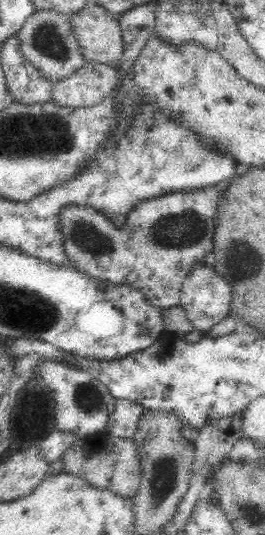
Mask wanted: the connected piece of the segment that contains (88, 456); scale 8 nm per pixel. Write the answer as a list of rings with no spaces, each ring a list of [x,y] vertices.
[[[107,431],[77,440],[62,455],[63,471],[78,476],[97,489],[107,489],[123,499],[135,497],[141,481],[141,460],[132,438],[115,437]]]

